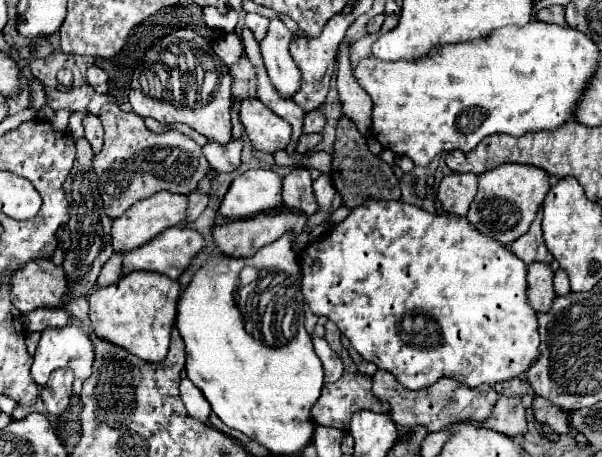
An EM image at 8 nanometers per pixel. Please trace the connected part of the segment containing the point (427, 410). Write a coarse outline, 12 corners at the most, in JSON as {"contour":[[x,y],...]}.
{"contour":[[388,371],[372,377],[372,395],[402,427],[440,431],[458,421],[448,409],[460,383],[442,377],[406,389]]}

